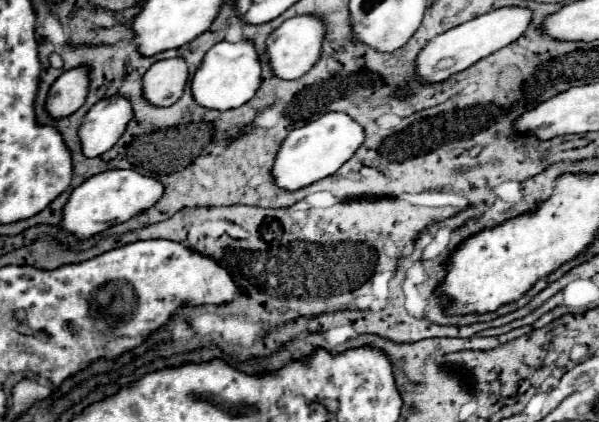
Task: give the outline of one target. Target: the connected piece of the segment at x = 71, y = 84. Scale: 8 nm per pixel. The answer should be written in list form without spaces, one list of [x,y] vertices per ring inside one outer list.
[[[77,66],[63,72],[49,90],[47,96],[47,112],[53,118],[63,118],[79,110],[89,94],[89,68]]]

